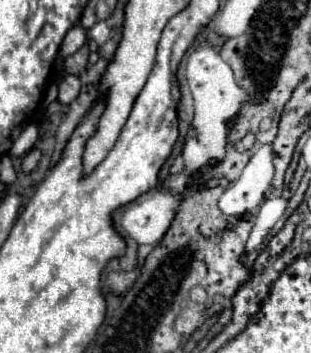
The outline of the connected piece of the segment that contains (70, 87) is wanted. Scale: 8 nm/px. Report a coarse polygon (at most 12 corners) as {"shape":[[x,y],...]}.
{"shape":[[75,75],[59,83],[61,105],[71,103],[79,95],[81,83]]}

